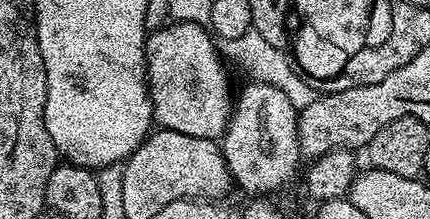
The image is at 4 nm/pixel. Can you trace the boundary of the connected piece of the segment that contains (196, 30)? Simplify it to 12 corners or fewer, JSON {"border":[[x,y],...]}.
{"border":[[212,32],[147,37],[154,122],[222,140],[231,91]]}

